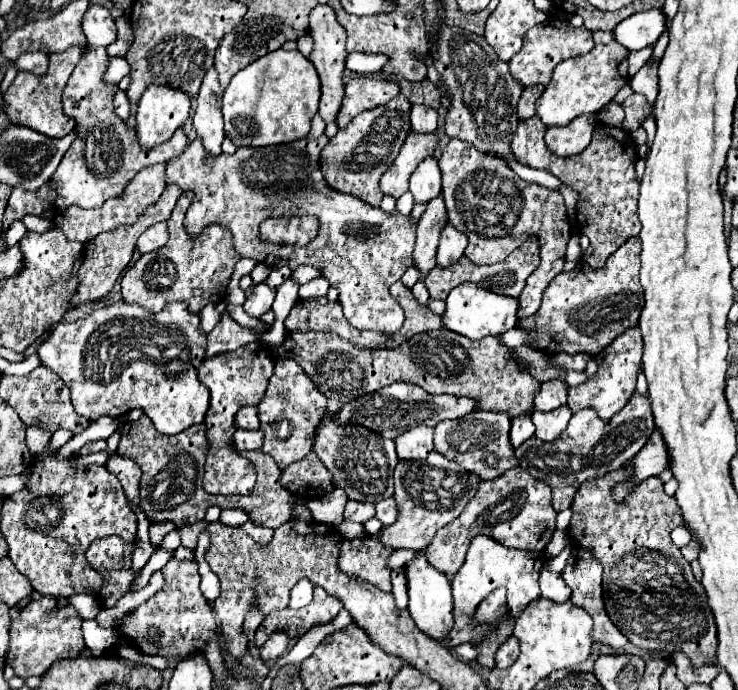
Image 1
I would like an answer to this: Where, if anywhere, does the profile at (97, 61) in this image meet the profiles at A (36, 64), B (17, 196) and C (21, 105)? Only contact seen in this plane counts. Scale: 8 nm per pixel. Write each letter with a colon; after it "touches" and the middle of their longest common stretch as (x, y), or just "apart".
A: apart
B: touches (56, 195)
C: touches (65, 86)

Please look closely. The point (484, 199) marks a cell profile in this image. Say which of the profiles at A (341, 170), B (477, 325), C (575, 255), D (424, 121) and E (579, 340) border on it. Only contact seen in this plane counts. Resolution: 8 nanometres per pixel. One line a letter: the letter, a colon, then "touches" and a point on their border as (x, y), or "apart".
A: apart
B: touches (517, 308)
C: touches (566, 247)
D: apart
E: touches (541, 297)

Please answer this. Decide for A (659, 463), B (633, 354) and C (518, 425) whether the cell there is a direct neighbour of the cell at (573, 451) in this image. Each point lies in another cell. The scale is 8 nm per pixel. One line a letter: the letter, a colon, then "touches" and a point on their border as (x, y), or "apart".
A: touches (644, 445)
B: touches (603, 416)
C: touches (524, 441)

